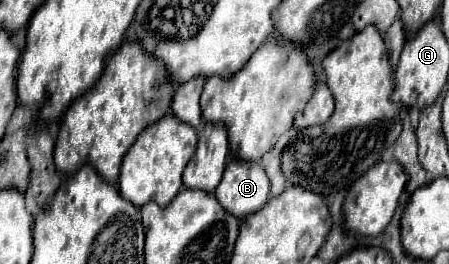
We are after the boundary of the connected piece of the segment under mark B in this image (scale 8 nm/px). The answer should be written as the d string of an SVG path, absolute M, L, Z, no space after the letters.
M231 161L215 189L217 201L237 219L259 211L269 201L269 177L257 161Z

